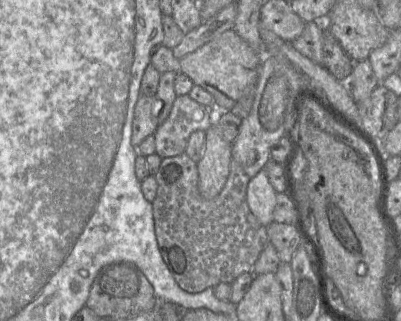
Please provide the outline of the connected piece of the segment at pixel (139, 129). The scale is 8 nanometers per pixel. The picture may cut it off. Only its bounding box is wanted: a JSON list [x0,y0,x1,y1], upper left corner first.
[131,95,163,148]

